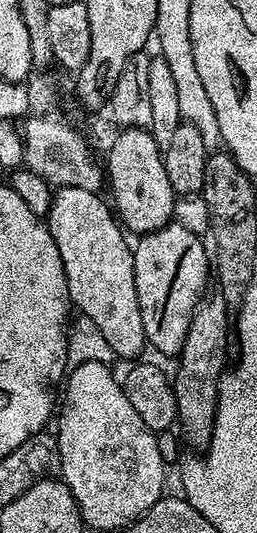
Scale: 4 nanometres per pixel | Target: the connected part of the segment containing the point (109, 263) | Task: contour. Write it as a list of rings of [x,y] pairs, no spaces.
[[[58,188],[51,196],[51,208],[45,222],[55,238],[57,253],[61,253],[69,297],[72,304],[77,305],[78,314],[89,317],[89,321],[94,321],[97,329],[101,329],[116,360],[135,361],[142,356],[139,354],[143,347],[145,351],[148,346],[133,277],[135,253],[124,228],[116,222],[108,200],[101,196],[99,191],[89,189]]]

